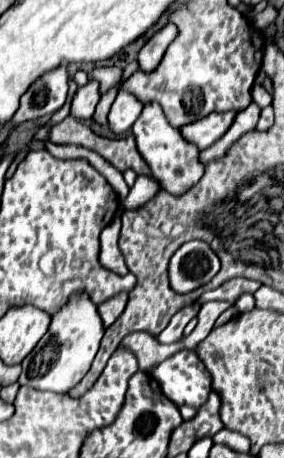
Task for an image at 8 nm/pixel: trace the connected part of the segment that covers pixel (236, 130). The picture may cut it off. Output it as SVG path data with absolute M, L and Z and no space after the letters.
M251 102L249 108L245 108L243 112L239 112L239 114L235 116L235 122L233 122L231 128L227 130L227 134L211 148L211 150L215 152L215 158L213 158L213 160L221 158L221 156L227 152L227 148L233 146L243 134L255 130L257 120L259 120L259 112L261 112L261 108L259 108L255 102Z

